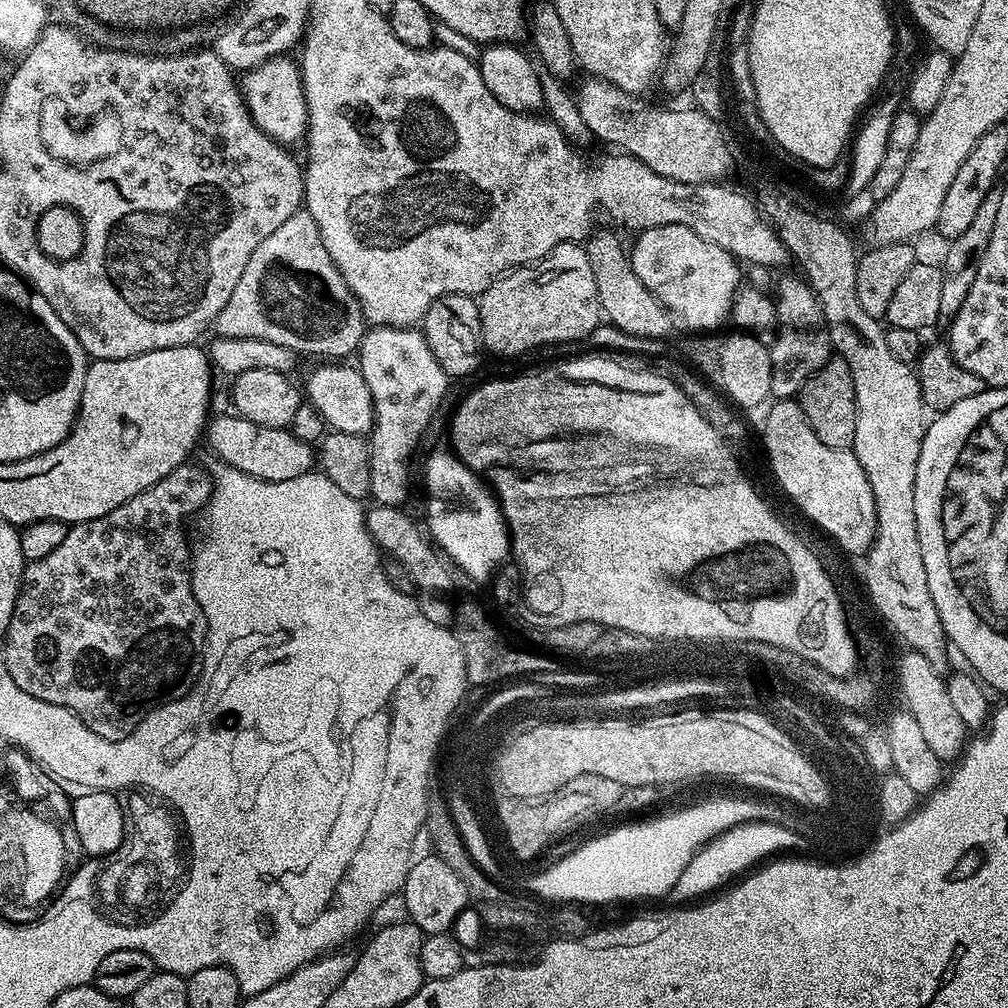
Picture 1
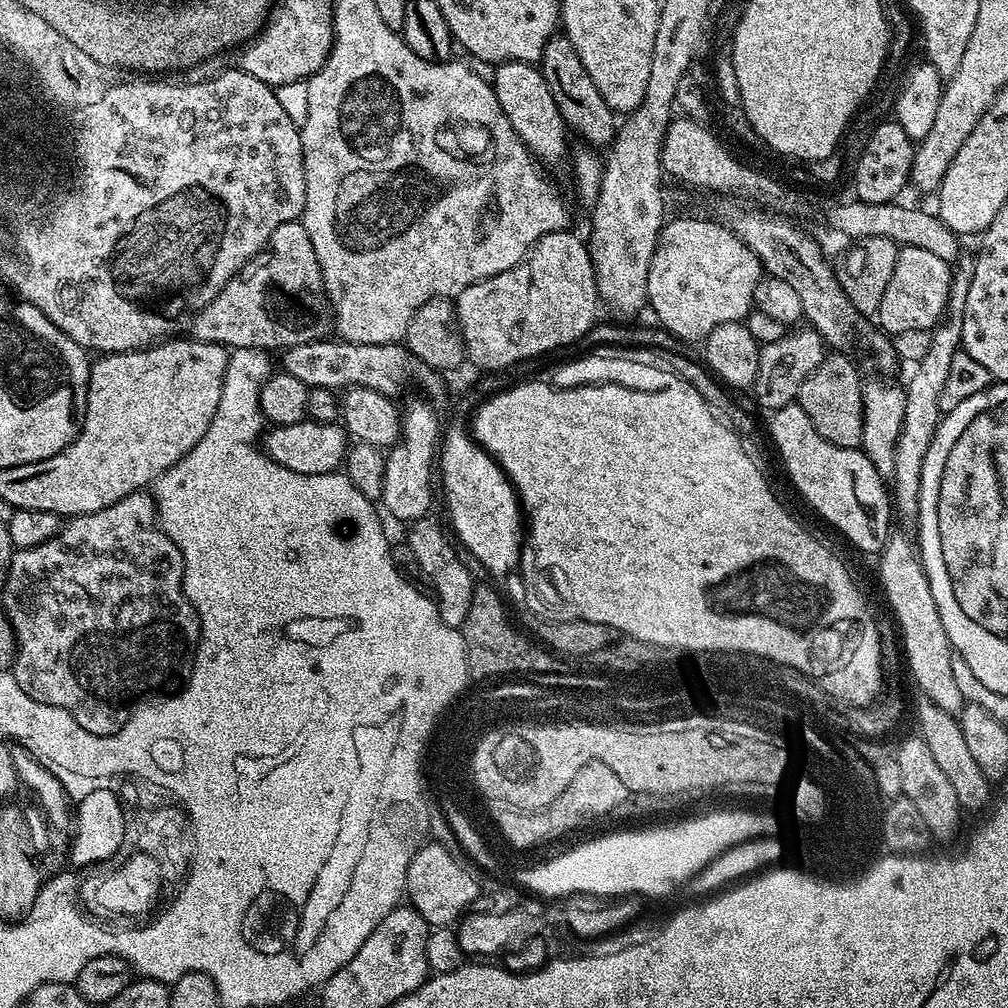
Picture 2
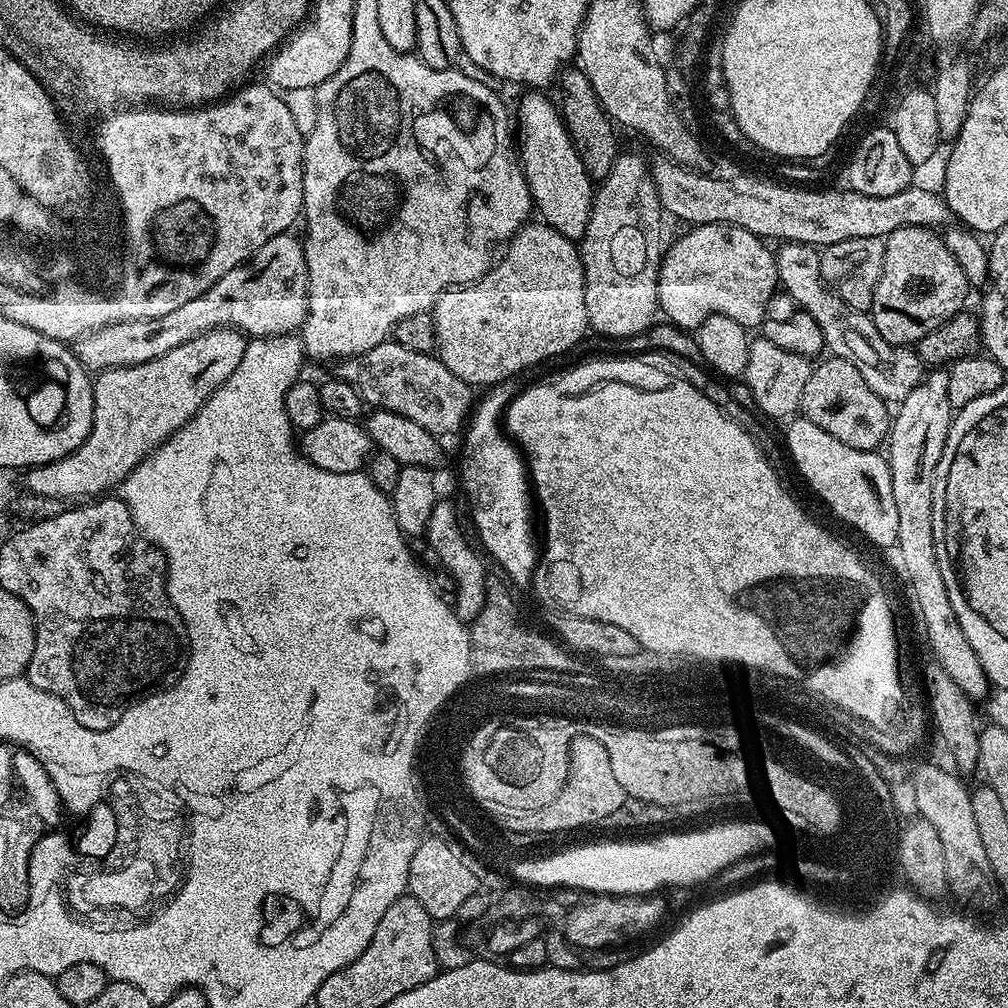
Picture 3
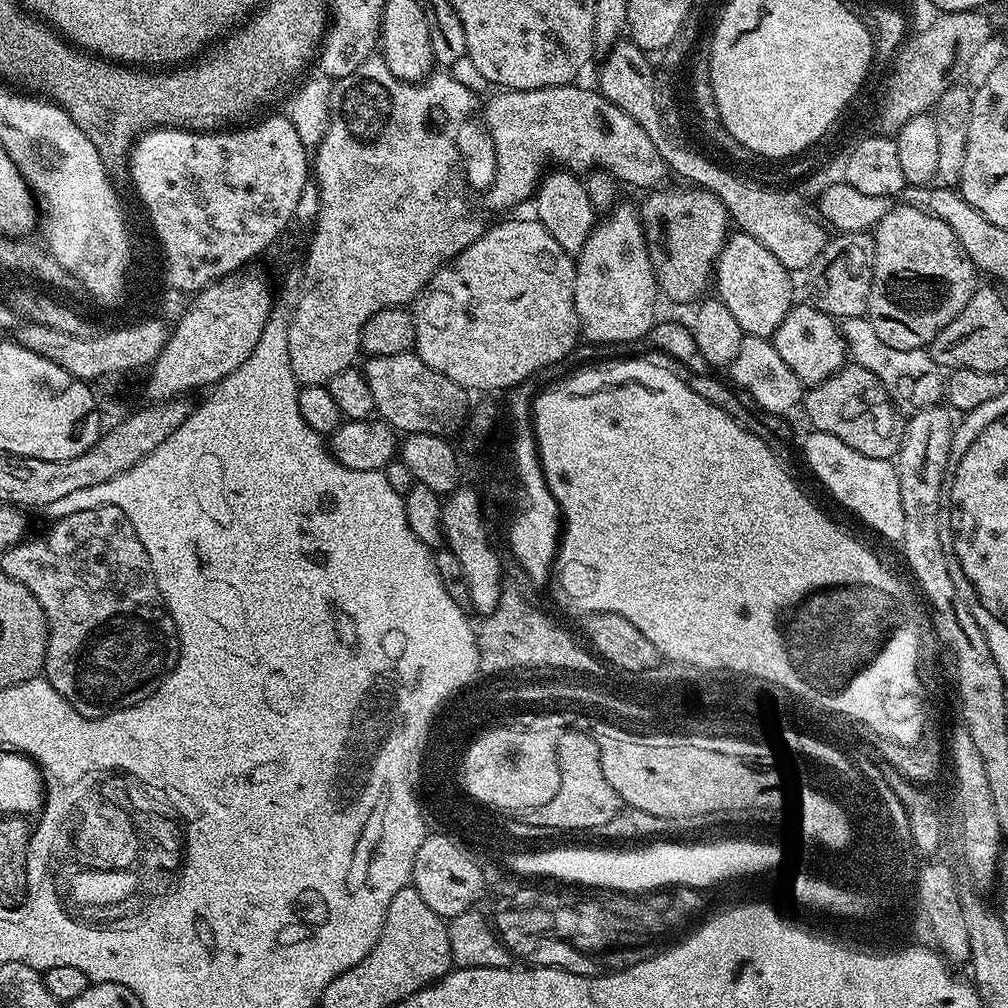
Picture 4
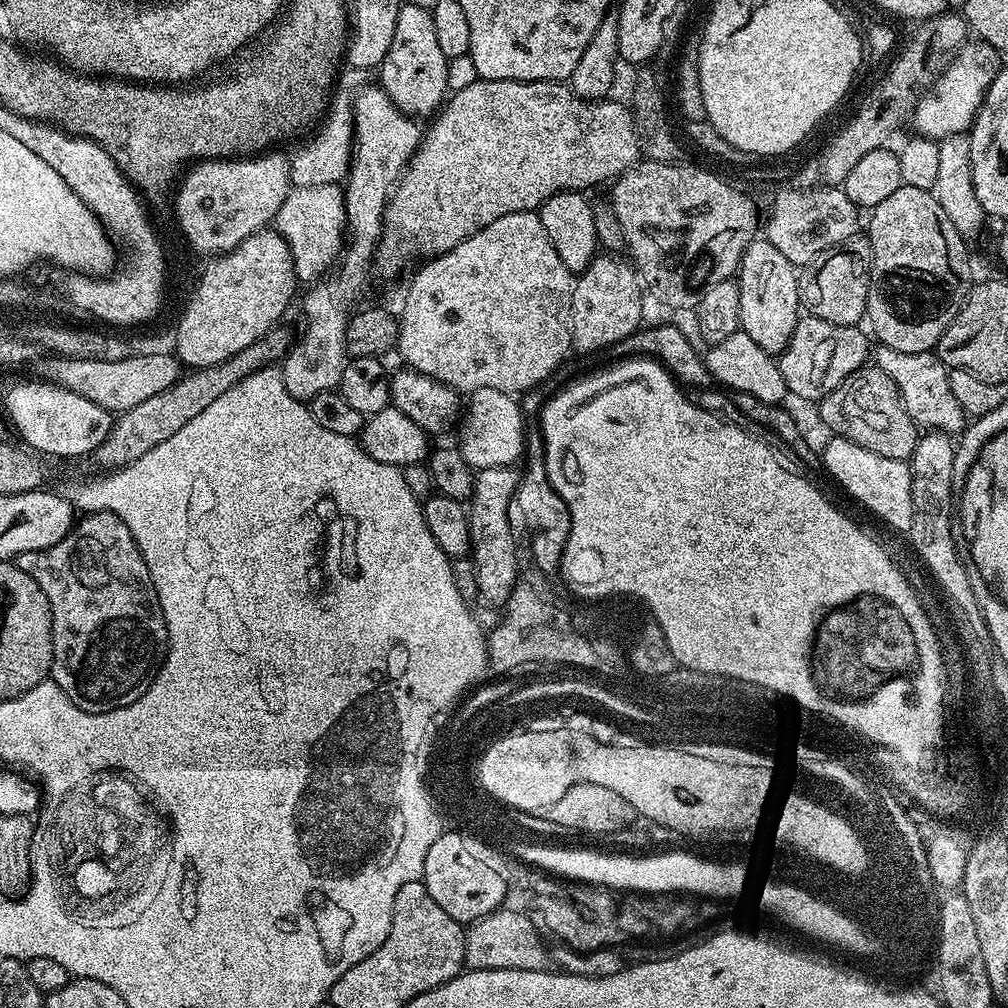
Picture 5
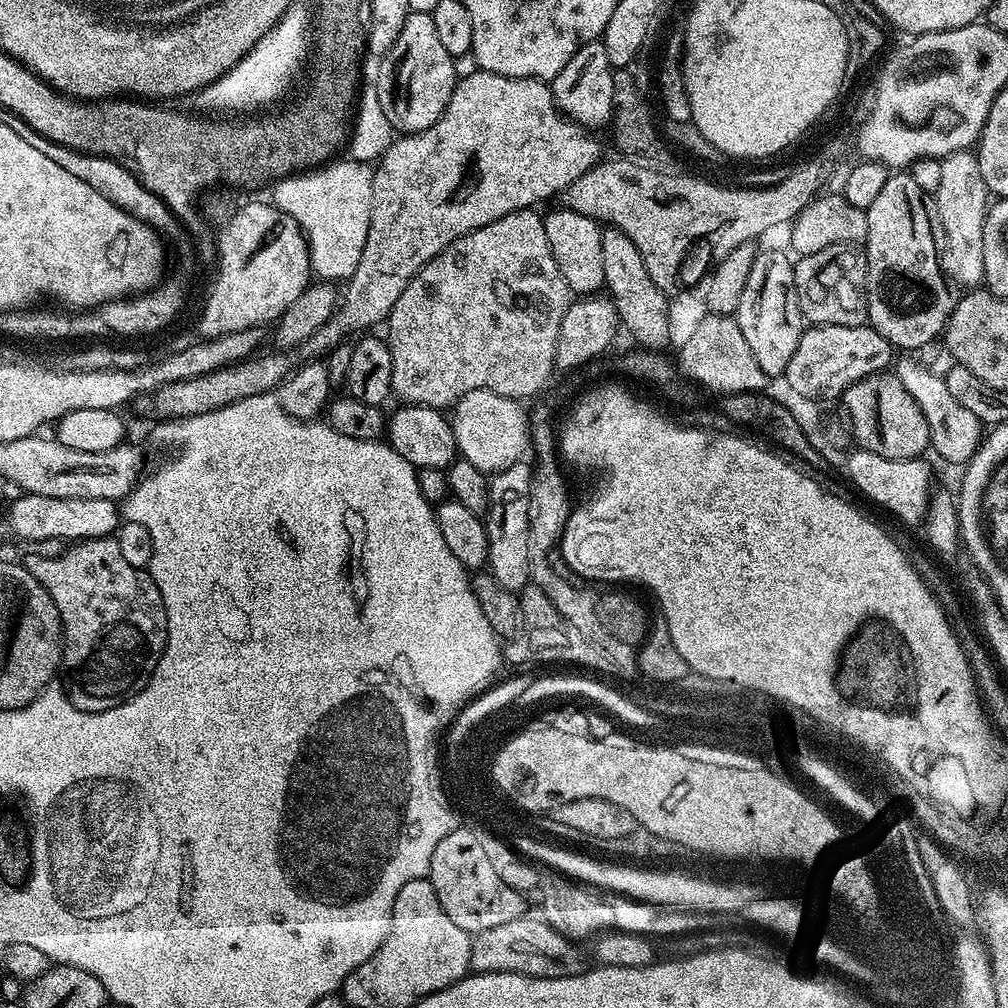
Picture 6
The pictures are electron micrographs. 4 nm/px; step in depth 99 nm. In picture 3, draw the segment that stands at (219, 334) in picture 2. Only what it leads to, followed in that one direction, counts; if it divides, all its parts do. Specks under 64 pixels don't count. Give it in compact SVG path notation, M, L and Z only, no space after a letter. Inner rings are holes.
M287 231L270 238L251 260L218 278L206 294L198 294L198 298L178 306L171 314L107 324L105 328L87 332L74 344L80 365L92 374L108 368L138 366L162 358L162 354L170 354L174 346L182 346L215 328L235 328L248 338L299 333L308 313L308 271L301 237L292 235Z

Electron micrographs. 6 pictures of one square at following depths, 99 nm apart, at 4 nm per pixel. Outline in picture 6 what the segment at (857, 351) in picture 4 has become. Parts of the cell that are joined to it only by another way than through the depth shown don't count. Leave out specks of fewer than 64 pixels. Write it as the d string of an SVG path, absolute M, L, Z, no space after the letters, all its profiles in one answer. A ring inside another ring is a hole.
M899 360L894 364L895 374L902 386L910 390L910 398L918 402L918 410L926 414L926 426L930 426L932 439L931 451L946 462L967 464L970 457L980 448L980 441L986 435L985 425L981 424L980 419L971 410L966 410L962 402L956 401L950 395L950 390L939 371L931 372L926 365L919 364L916 360Z

